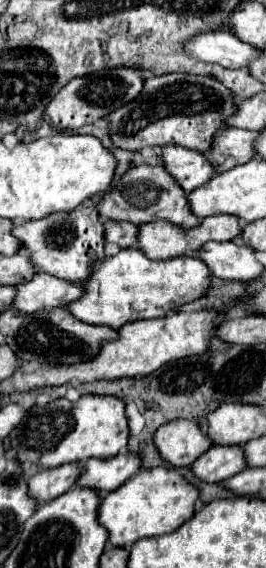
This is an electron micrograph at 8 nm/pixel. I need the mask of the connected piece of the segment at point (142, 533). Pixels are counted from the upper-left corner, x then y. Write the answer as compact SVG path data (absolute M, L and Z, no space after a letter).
M171 468L141 470L115 492L109 492L97 508L97 522L109 532L109 544L129 548L141 538L175 532L195 512L197 490Z

